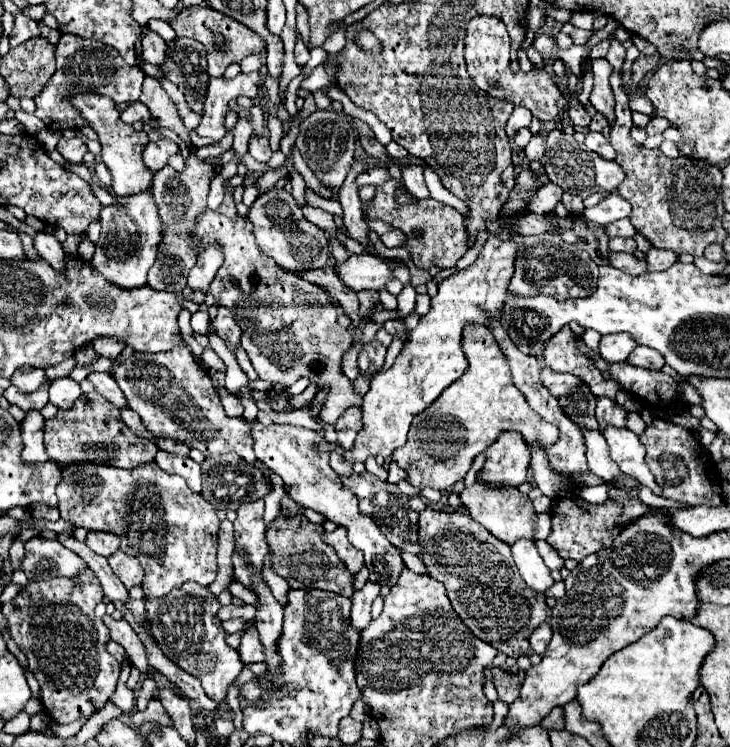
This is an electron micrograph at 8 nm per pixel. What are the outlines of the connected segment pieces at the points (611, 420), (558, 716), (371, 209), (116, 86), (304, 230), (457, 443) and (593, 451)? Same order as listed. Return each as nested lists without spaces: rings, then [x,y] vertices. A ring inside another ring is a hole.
[[[599,396],[597,398],[597,408],[595,408],[595,416],[597,416],[597,422],[601,424],[601,430],[603,430],[603,424],[613,424],[613,426],[625,426],[625,408],[621,404],[617,404],[615,400],[609,400],[605,396]]]
[[[555,707],[552,709],[547,716],[545,716],[545,720],[541,722],[541,726],[543,728],[547,728],[547,730],[562,730],[565,728],[565,717],[564,710],[562,707]]]
[[[377,188],[375,198],[367,206],[365,218],[383,220],[383,222],[389,222],[395,228],[403,230],[409,236],[405,248],[411,252],[411,258],[417,264],[417,268],[427,268],[427,270],[431,266],[455,268],[457,260],[463,258],[465,252],[469,250],[469,234],[467,234],[463,216],[455,208],[445,206],[437,200],[419,200],[413,206],[395,208],[395,188],[393,188],[393,192],[383,192],[383,188]],[[417,230],[421,230],[423,236],[415,236]]]
[[[61,34],[61,40],[57,42],[57,72],[53,74],[53,78],[47,82],[47,86],[41,90],[39,96],[35,96],[35,116],[39,120],[43,120],[45,126],[49,126],[51,130],[79,130],[83,128],[87,122],[83,122],[83,118],[79,116],[79,112],[75,112],[73,104],[69,104],[71,96],[75,94],[87,94],[87,92],[97,92],[103,96],[109,96],[111,100],[115,100],[115,104],[127,104],[127,102],[135,102],[139,100],[139,92],[141,92],[141,84],[143,84],[143,70],[129,66],[119,52],[115,52],[115,48],[107,48],[103,44],[99,44],[97,40],[85,40],[79,36],[71,36],[71,34]]]
[[[271,190],[265,196],[259,196],[249,210],[249,218],[255,226],[255,238],[259,248],[267,252],[267,256],[271,256],[285,270],[323,268],[327,264],[329,240],[325,238],[325,232],[305,220],[301,208],[287,190]]]
[[[467,326],[465,338],[463,338],[463,350],[469,360],[469,368],[467,368],[465,376],[461,380],[457,380],[455,384],[451,384],[451,388],[447,388],[447,392],[443,392],[427,410],[423,410],[421,414],[417,414],[413,418],[407,444],[393,452],[397,464],[409,472],[407,482],[415,488],[427,488],[427,486],[437,488],[437,490],[451,488],[455,482],[465,478],[473,460],[481,452],[485,452],[507,430],[519,432],[523,436],[523,440],[529,444],[529,450],[535,450],[535,448],[545,450],[547,446],[551,446],[559,440],[559,428],[555,428],[553,424],[539,418],[529,408],[529,404],[527,404],[525,396],[519,392],[519,388],[513,384],[507,358],[487,328]]]
[[[583,428],[583,440],[585,440],[585,456],[587,456],[587,462],[589,462],[589,470],[597,476],[601,476],[603,480],[613,480],[617,478],[621,472],[619,472],[619,466],[609,458],[609,452],[607,452],[607,442],[603,440],[601,432],[593,432],[593,430],[585,430]]]

